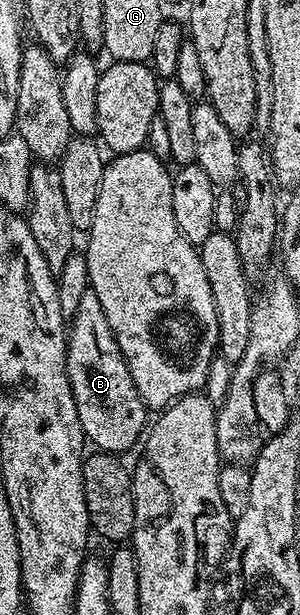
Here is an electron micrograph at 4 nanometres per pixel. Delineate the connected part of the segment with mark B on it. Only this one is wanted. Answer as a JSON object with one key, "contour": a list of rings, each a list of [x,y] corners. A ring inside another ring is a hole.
{"contour":[[[91,289],[79,302],[77,312],[70,320],[66,338],[68,380],[74,393],[78,421],[84,430],[85,440],[104,453],[128,451],[136,442],[137,446],[145,434],[150,411],[134,385],[134,377],[130,377],[128,360],[122,357],[118,341],[106,321],[106,313],[102,313],[102,305],[98,305],[98,297]]]}

